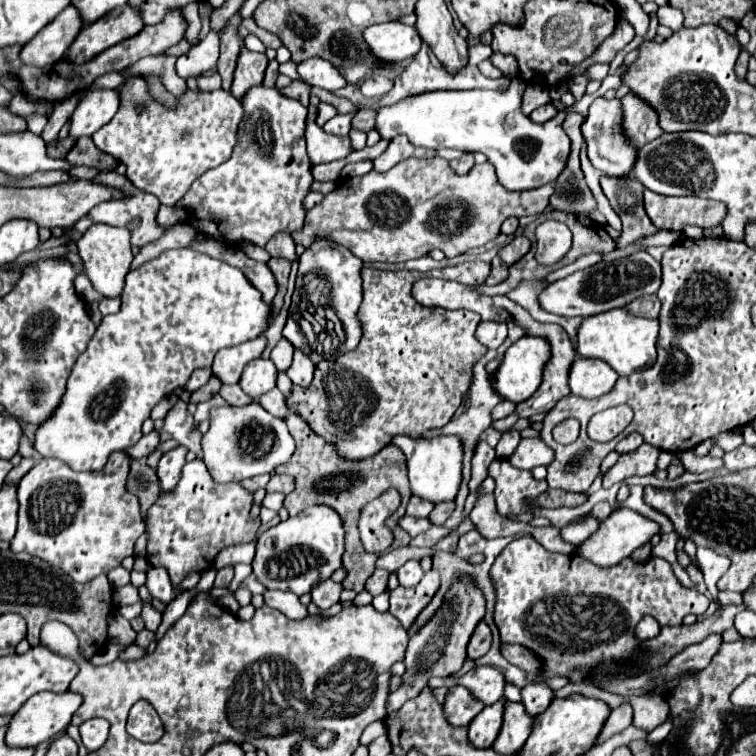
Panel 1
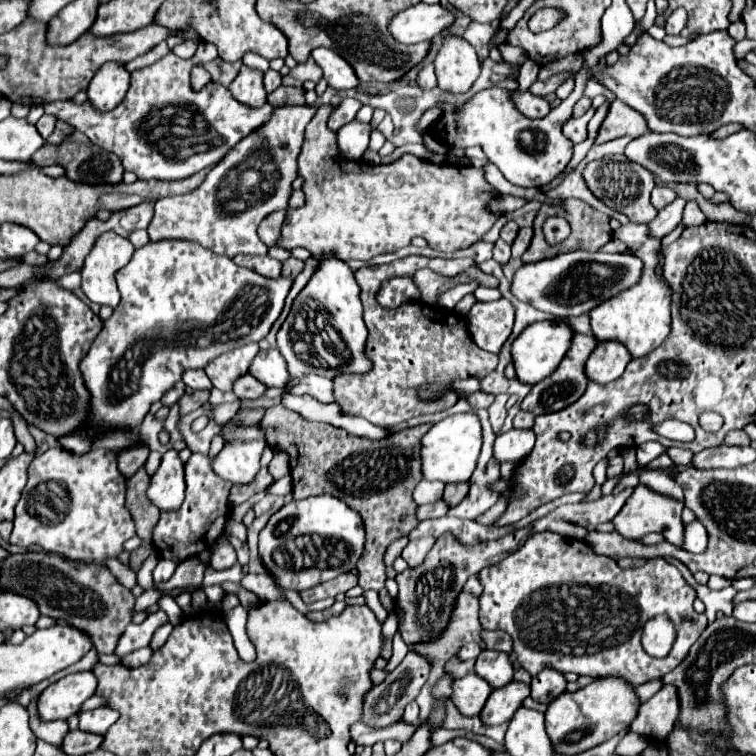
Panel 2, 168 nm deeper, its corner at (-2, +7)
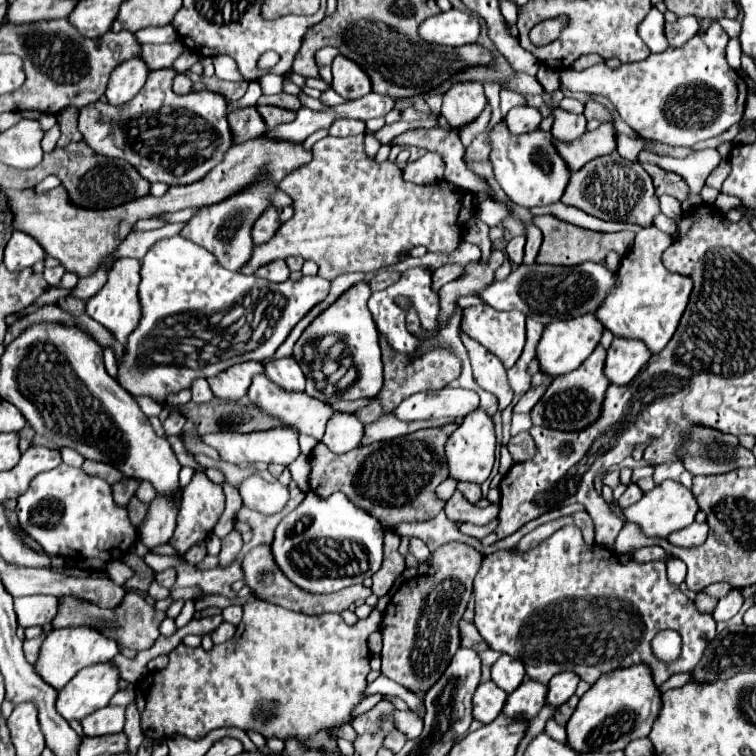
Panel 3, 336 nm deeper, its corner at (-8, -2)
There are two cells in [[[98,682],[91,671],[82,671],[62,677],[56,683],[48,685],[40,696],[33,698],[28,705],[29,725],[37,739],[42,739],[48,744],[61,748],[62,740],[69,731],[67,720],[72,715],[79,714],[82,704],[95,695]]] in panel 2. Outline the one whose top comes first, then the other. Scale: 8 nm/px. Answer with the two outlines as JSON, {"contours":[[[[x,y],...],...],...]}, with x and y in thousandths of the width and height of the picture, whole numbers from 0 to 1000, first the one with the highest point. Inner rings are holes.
{"contours":[[[[119,886],[87,893],[74,903],[67,903],[53,917],[53,921],[49,921],[48,939],[50,950],[54,950],[57,955],[67,955],[90,952],[93,947],[104,944],[104,938],[114,925],[116,926],[126,919],[128,906],[127,894]]],[[[44,923],[44,927],[38,930],[36,937],[38,942],[38,959],[45,968],[45,974],[49,978],[61,980],[63,984],[66,983],[81,989],[82,979],[85,979],[87,970],[91,967],[89,952],[57,955],[54,950],[50,950],[48,930],[49,923]]]]}

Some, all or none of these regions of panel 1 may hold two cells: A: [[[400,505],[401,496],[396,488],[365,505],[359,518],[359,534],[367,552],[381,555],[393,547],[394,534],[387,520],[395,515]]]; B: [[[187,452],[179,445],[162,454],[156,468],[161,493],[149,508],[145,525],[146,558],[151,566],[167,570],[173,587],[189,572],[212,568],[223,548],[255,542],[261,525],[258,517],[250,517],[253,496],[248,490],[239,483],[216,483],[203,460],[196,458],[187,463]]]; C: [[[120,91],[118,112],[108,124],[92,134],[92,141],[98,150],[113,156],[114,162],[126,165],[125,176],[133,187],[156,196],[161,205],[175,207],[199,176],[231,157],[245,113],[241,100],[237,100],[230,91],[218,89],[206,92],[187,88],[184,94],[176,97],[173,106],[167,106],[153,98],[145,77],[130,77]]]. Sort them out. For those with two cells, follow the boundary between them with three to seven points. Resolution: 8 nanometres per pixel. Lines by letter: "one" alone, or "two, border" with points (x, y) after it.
A: one
B: two, border (187, 463), (182, 467), (174, 489), (161, 493)
C: one

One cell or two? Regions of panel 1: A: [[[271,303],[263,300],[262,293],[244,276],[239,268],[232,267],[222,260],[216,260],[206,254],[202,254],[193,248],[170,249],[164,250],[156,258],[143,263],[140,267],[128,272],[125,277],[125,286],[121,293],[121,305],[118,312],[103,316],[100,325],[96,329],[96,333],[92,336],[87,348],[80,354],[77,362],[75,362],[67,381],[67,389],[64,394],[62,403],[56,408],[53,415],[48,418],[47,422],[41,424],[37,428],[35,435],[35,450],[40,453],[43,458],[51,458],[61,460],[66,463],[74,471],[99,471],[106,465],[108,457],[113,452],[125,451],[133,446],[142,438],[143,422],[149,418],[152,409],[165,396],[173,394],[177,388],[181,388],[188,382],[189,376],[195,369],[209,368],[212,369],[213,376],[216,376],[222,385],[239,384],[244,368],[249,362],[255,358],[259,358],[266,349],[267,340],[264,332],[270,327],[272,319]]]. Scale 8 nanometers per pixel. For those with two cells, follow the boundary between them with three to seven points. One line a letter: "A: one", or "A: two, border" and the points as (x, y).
A: two, border (262, 335), (235, 346), (224, 347), (212, 358), (211, 366)

